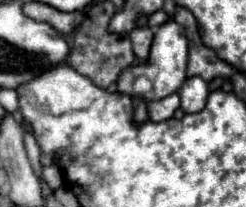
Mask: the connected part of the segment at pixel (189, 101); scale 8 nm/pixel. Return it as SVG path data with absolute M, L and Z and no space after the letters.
M194 76L194 78L188 78L182 84L178 94L180 94L180 100L182 100L180 108L186 114L190 114L190 112L200 112L200 108L204 108L210 90L208 90L208 84L200 76Z

